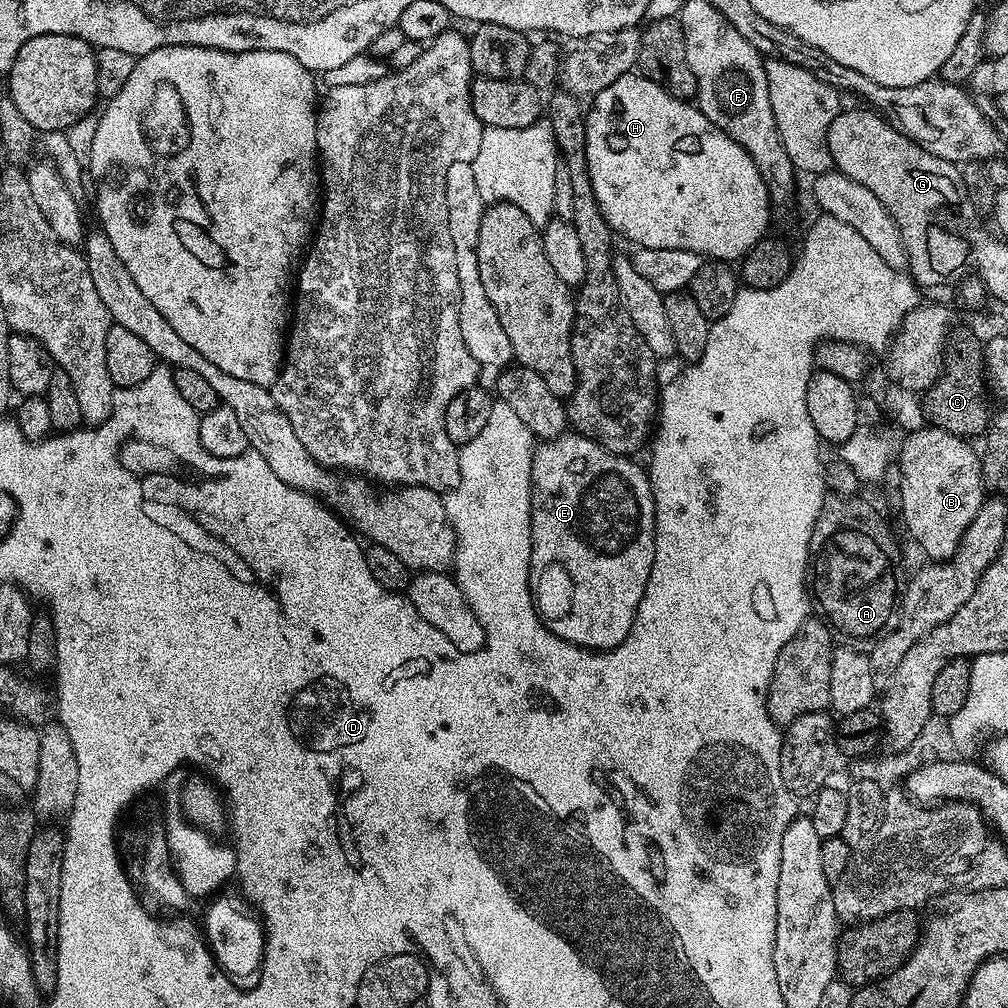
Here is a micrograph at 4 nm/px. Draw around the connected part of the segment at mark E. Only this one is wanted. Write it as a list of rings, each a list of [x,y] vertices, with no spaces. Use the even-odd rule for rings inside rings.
[[[572,430],[565,431],[564,435],[556,436],[552,440],[537,443],[532,453],[532,553],[528,571],[528,586],[532,589],[532,603],[535,604],[544,625],[555,636],[571,644],[577,644],[579,648],[591,648],[593,652],[609,652],[623,642],[626,634],[630,634],[630,626],[634,622],[638,602],[642,602],[642,594],[646,590],[646,582],[654,566],[656,499],[652,493],[652,484],[648,480],[647,471],[641,465],[639,468],[636,462],[635,459],[614,454],[598,442]]]

